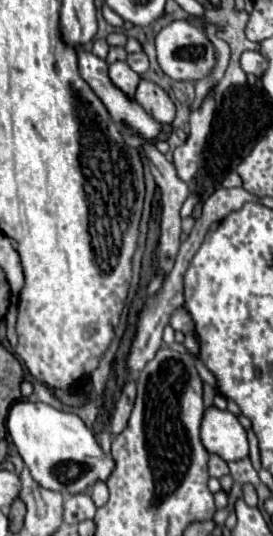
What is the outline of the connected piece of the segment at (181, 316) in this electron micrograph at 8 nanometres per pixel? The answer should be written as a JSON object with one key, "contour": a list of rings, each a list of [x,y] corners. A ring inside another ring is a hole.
{"contour":[[[178,308],[178,310],[172,314],[172,318],[170,318],[170,326],[172,326],[174,330],[184,332],[186,342],[190,342],[190,340],[194,338],[194,326],[192,326],[192,318],[188,316],[188,312],[186,312],[184,308]]]}

